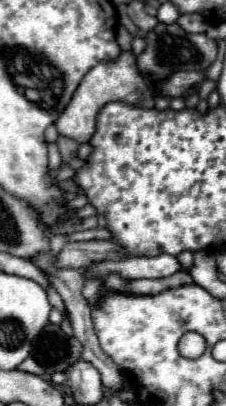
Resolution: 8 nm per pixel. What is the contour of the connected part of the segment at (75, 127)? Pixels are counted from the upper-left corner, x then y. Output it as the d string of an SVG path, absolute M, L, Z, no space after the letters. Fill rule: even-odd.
M121 50L119 58L109 60L109 62L101 62L101 64L97 64L95 68L91 68L83 76L83 80L77 86L71 102L67 104L67 108L63 110L63 114L55 122L57 132L61 136L73 138L75 142L89 142L89 138L91 138L91 134L95 130L97 112L107 102L115 102L115 100L123 100L127 104L143 104L145 108L153 108L151 90L149 90L149 86L147 86L145 80L141 84L141 72L137 68L137 58L133 56L131 50Z

